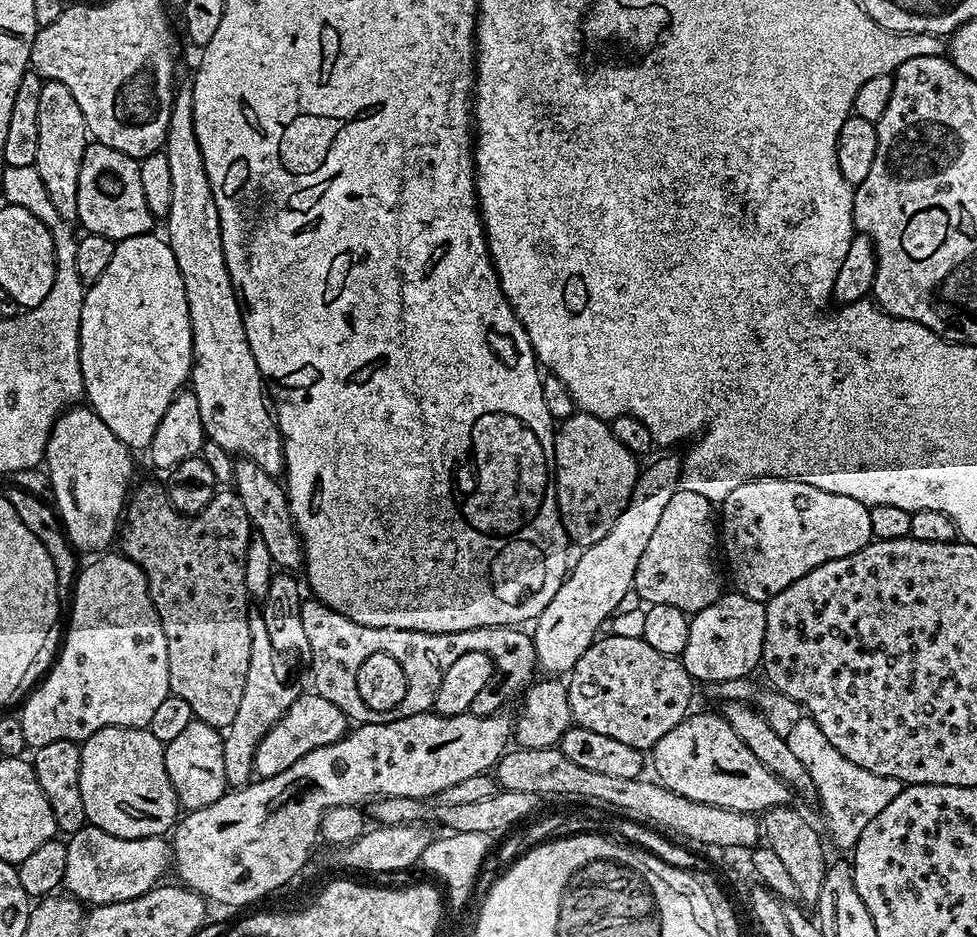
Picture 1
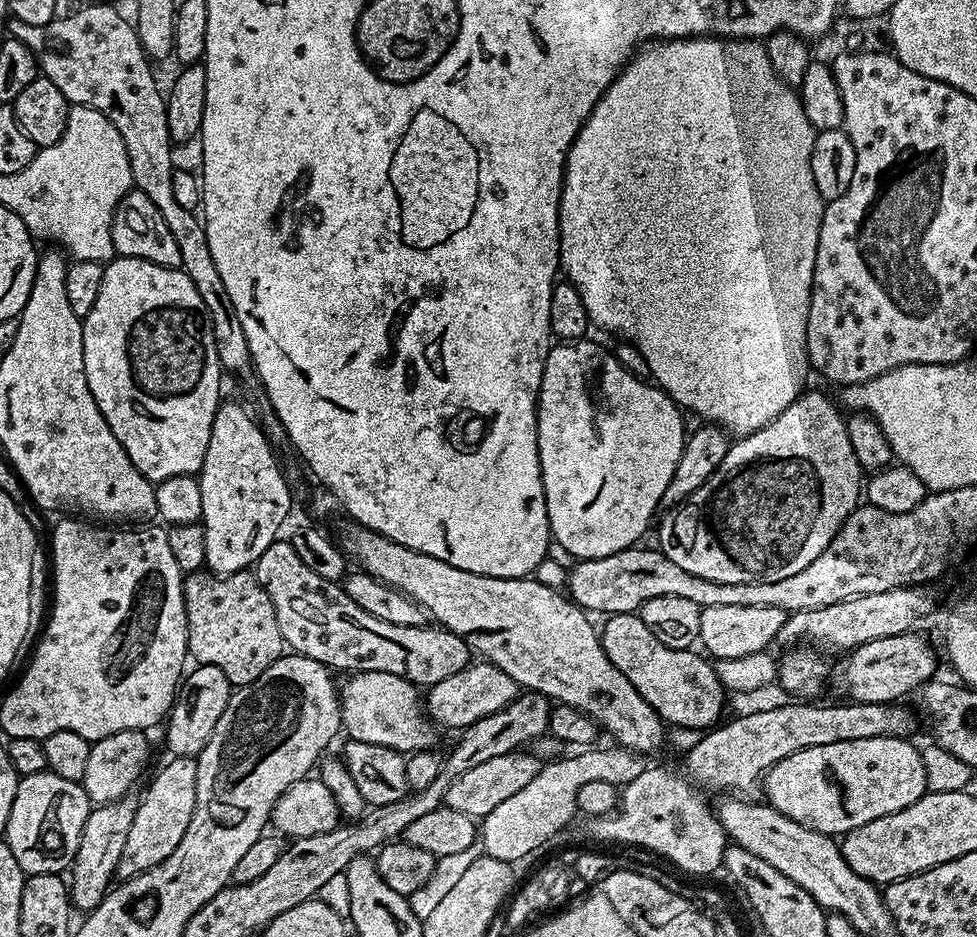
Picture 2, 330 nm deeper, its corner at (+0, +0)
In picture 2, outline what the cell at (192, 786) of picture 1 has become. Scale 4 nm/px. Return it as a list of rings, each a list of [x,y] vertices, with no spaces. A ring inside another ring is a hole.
[[[172,756],[156,772],[156,777],[148,784],[144,797],[139,797],[134,826],[130,826],[130,835],[126,837],[126,847],[122,849],[122,858],[116,871],[119,879],[125,881],[139,872],[158,866],[182,842],[182,834],[186,834],[186,826],[190,826],[190,818],[194,818],[195,786],[198,783],[197,757]]]

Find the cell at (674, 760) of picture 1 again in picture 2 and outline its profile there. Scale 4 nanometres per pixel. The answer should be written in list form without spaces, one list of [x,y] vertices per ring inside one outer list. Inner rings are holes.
[[[879,736],[854,738],[854,742],[834,742],[830,746],[810,746],[806,750],[798,750],[798,754],[782,758],[782,762],[764,773],[763,799],[774,810],[786,814],[786,818],[802,826],[833,838],[843,837],[844,833],[858,826],[866,826],[866,822],[874,822],[874,818],[886,818],[886,814],[906,810],[906,806],[918,802],[918,798],[929,791],[928,773],[924,769],[921,749],[917,746],[915,748],[912,742],[902,736]]]

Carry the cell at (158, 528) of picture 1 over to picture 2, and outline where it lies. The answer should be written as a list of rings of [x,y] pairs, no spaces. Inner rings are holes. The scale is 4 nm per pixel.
[[[207,570],[184,576],[184,609],[188,615],[188,655],[196,664],[218,666],[233,686],[254,682],[285,655],[278,618],[268,591],[251,571],[217,576]]]

